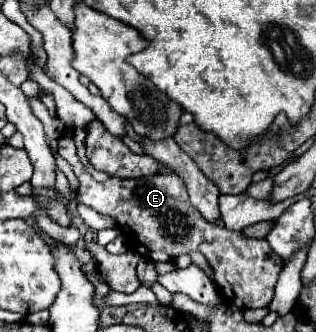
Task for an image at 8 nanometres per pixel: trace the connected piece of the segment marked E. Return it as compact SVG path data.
M65 128L57 138L59 156L63 156L73 172L77 174L81 188L77 194L77 202L91 206L97 214L109 216L129 238L131 250L143 258L151 258L153 262L169 262L179 254L189 254L193 250L203 252L211 270L217 288L221 288L223 302L235 304L237 308L265 308L273 300L273 288L277 276L285 262L281 256L269 248L267 240L245 238L241 232L231 232L227 228L209 224L201 212L189 202L187 188L179 176L173 172L159 172L155 176L145 178L115 178L111 176L107 182L97 182L83 168L77 158L77 150L73 144L73 130Z

